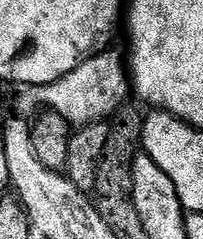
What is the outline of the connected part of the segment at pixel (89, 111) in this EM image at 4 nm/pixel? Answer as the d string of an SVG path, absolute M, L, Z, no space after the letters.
M109 48L101 54L93 54L82 64L78 64L74 72L54 80L49 86L29 86L21 89L19 93L20 99L17 100L16 106L20 110L56 110L73 128L89 126L111 119L116 111L129 101L130 70L125 59L124 62L120 59L116 48Z

